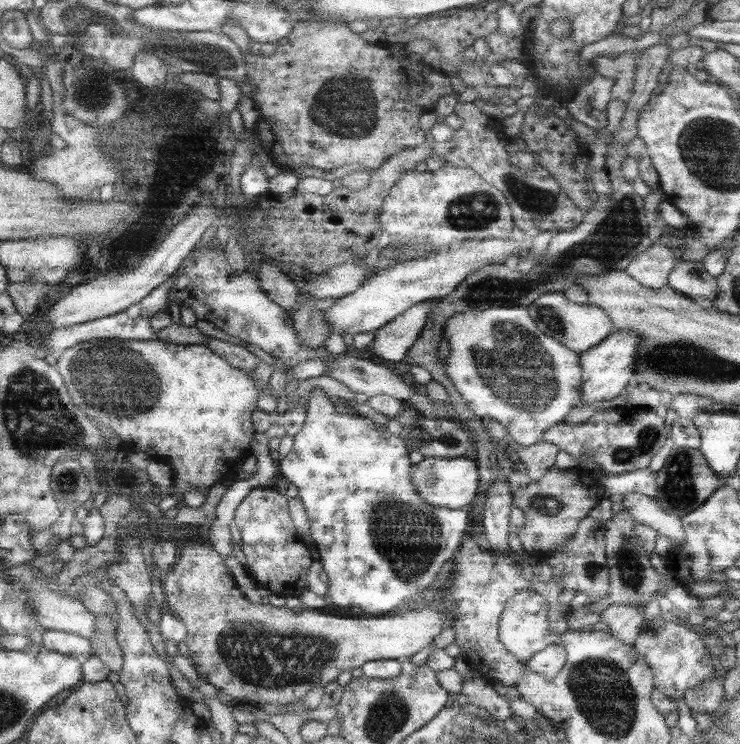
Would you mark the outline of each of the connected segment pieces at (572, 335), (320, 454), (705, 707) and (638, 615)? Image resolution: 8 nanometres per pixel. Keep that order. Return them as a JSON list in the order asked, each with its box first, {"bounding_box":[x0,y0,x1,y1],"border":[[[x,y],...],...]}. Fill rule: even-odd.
[{"bounding_box":[526,292,614,353],"border":[[[562,292],[544,294],[526,304],[530,304],[526,306],[530,318],[538,324],[537,328],[541,332],[577,353],[586,352],[600,344],[614,330],[612,320],[599,306],[574,303],[566,299]]]},{"bounding_box":[280,394,471,614],"border":[[[315,394],[310,397],[308,406],[308,417],[305,421],[304,429],[297,438],[297,444],[292,448],[287,456],[280,459],[280,472],[282,476],[295,484],[299,489],[299,497],[308,506],[312,518],[312,536],[316,552],[322,552],[322,562],[326,572],[330,575],[330,592],[326,596],[328,602],[334,602],[338,606],[358,606],[368,614],[384,614],[389,610],[394,610],[398,605],[402,605],[408,598],[414,597],[420,591],[432,585],[436,579],[440,568],[446,564],[446,560],[454,556],[461,545],[465,533],[470,528],[471,515],[467,508],[449,509],[444,507],[432,506],[426,502],[415,489],[411,478],[412,462],[408,458],[408,448],[404,440],[398,436],[392,436],[386,432],[382,424],[376,424],[372,420],[356,414],[355,408],[344,407],[338,404],[329,394]]]},{"bounding_box":[686,675,724,714],"border":[[[714,675],[710,681],[700,682],[700,685],[686,691],[686,705],[697,713],[716,714],[724,702],[724,679]]]},{"bounding_box":[600,604,644,646],"border":[[[613,604],[601,612],[600,622],[608,626],[614,638],[633,646],[640,629],[644,626],[644,606]]]}]

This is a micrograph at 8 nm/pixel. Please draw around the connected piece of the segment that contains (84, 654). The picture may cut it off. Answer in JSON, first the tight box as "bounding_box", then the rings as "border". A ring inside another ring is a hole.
{"bounding_box":[43,630,95,663],"border":[[[49,630],[43,634],[43,644],[50,650],[78,658],[83,663],[95,655],[92,639],[79,634]]]}

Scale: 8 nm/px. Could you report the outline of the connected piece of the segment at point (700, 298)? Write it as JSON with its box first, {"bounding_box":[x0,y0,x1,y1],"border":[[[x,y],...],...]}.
{"bounding_box":[667,259,719,303],"border":[[[678,259],[667,282],[670,288],[701,303],[713,302],[719,293],[716,277],[704,270],[702,262]]]}

